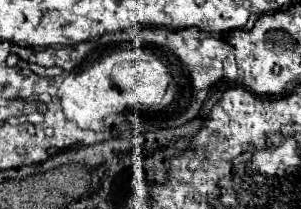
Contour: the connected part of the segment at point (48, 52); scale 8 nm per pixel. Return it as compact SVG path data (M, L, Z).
M30 48L28 50L28 54L30 56L22 56L24 60L28 60L28 62L38 62L38 64L42 64L42 66L56 66L56 58L54 58L54 48L46 48L46 50L42 50L42 52L36 52Z

